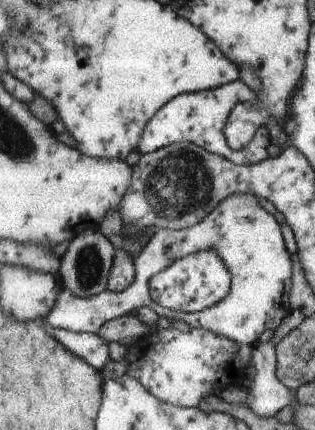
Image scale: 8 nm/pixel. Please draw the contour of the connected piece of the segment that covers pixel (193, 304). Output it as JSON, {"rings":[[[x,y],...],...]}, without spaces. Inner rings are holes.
{"rings":[[[213,248],[193,252],[181,260],[175,260],[169,268],[155,274],[150,285],[150,296],[160,306],[187,314],[200,312],[221,302],[230,294],[231,274],[227,269],[225,258],[219,256]]]}

